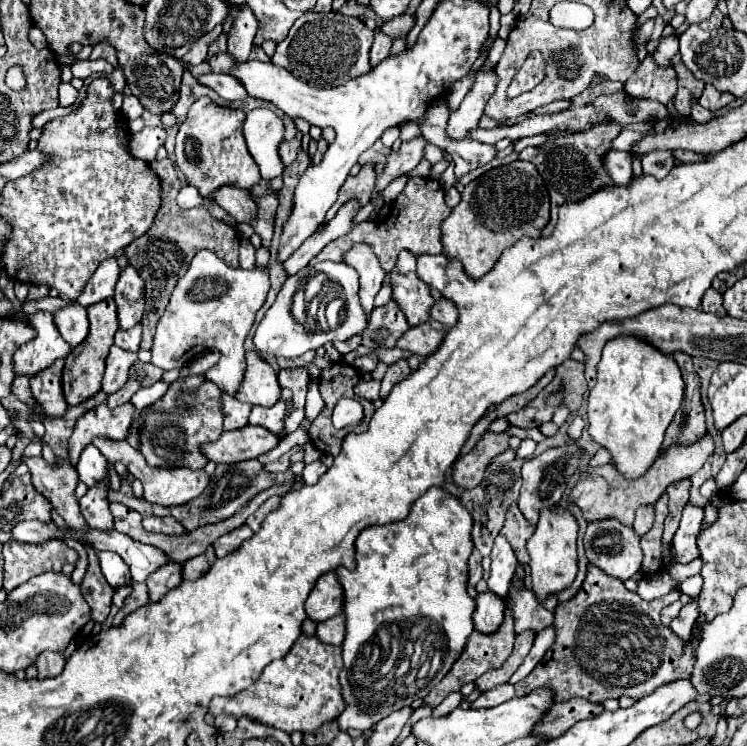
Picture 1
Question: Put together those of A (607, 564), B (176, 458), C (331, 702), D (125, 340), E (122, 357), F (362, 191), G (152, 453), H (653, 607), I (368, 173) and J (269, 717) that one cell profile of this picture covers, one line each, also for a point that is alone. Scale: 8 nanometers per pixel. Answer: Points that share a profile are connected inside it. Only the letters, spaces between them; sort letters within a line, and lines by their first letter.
A
B G
C J
D
E
F I
H

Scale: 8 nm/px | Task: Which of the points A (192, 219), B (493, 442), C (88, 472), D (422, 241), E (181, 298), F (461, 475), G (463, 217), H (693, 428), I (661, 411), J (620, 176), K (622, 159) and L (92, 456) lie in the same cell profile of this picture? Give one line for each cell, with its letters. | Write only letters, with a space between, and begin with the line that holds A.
A
B F
C L
D
E
G
H
I
J K

